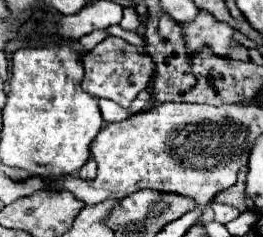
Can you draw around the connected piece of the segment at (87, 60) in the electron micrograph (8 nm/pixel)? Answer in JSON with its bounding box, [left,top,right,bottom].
[81,36,155,108]

